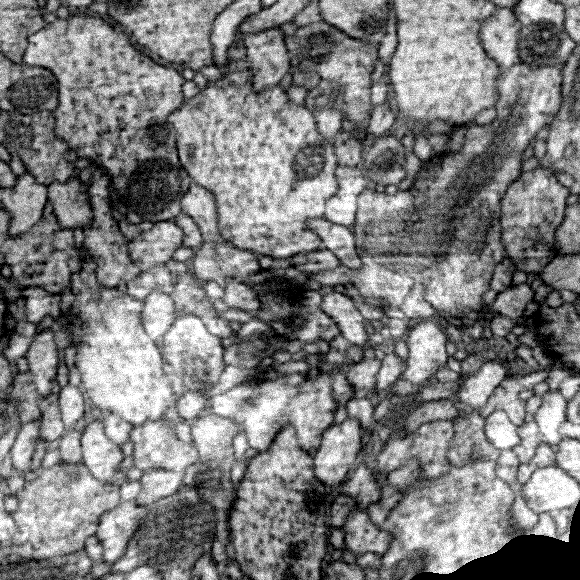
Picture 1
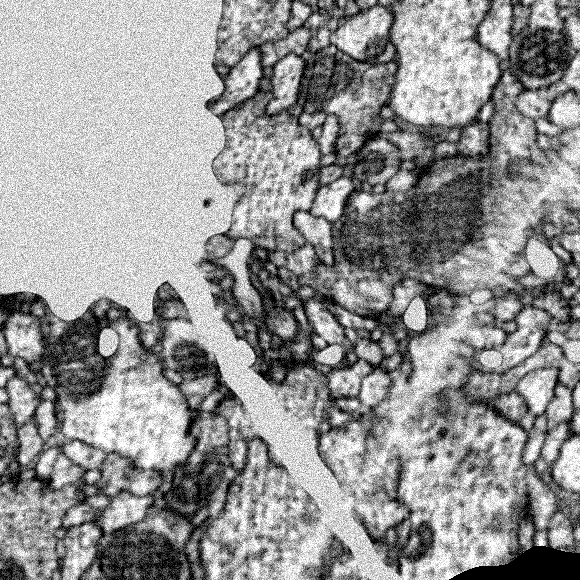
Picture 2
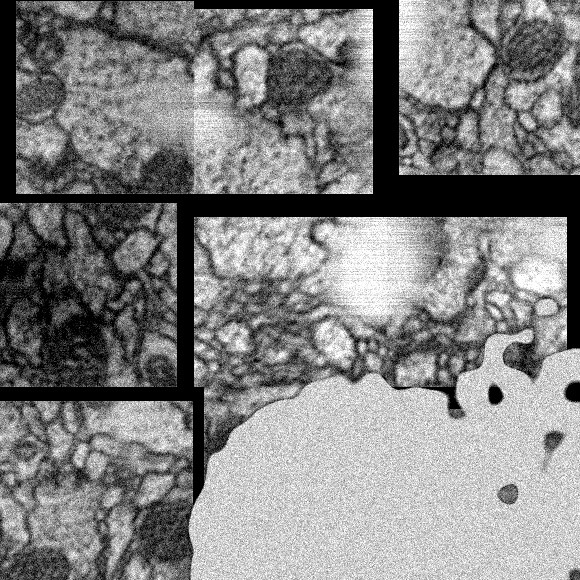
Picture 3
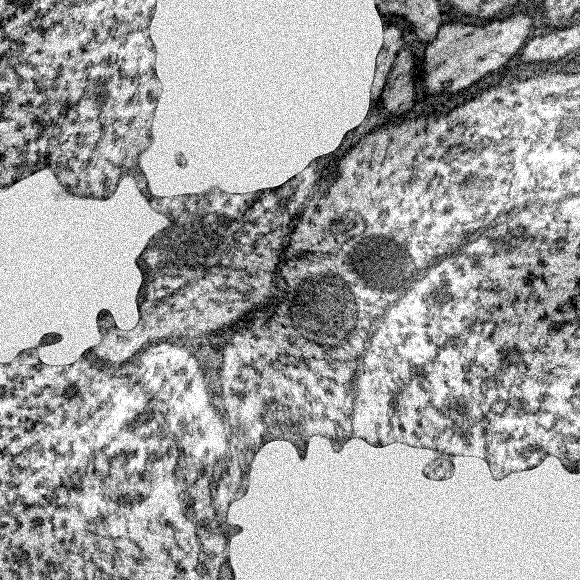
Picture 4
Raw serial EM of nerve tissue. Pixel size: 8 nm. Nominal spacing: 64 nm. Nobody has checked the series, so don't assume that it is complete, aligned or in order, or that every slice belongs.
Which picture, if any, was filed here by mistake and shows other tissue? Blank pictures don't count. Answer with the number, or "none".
4

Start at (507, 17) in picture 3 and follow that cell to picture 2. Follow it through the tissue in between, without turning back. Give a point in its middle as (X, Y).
(521, 14)

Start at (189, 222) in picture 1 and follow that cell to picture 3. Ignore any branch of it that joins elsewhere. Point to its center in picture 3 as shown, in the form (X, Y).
(158, 267)

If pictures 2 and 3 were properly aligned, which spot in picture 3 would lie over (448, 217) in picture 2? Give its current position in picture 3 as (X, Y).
(428, 236)

